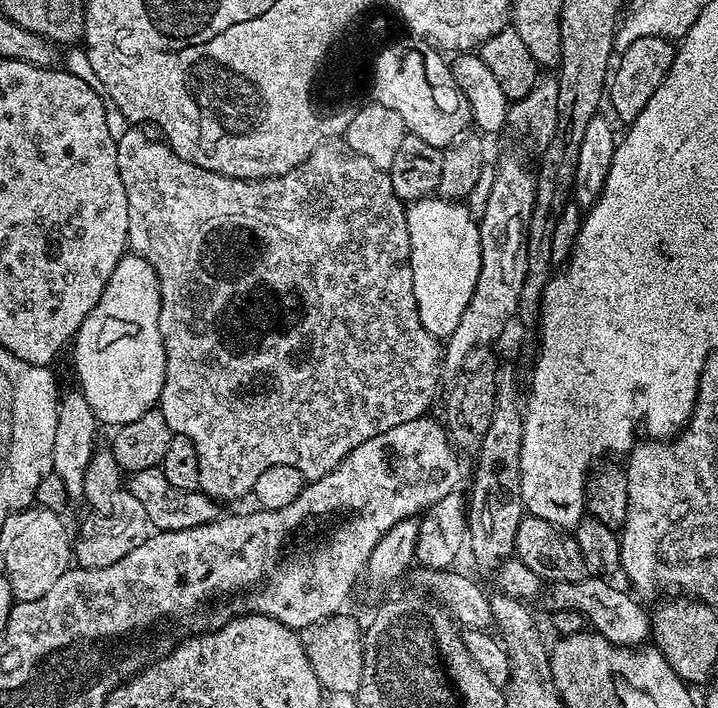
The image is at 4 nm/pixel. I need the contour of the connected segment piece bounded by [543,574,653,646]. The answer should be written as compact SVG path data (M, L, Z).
M588 574L578 580L558 580L547 585L546 591L543 593L544 604L549 608L549 613L556 613L558 611L564 611L567 608L571 611L580 611L584 615L585 621L590 625L591 631L598 633L598 635L606 638L610 642L615 644L623 644L625 646L640 646L645 643L651 637L652 634L652 622L650 619L649 609L643 608L645 605L641 603L639 599L631 591L625 590L623 592L620 588L615 588L611 584L611 579L601 578L596 574Z

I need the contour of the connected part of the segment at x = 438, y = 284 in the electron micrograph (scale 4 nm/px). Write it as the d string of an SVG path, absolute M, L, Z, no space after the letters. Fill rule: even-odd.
M439 194L425 196L423 200L413 200L407 205L408 233L410 234L410 266L414 274L414 302L418 302L418 318L422 318L422 326L430 330L430 334L437 338L447 338L458 330L458 322L462 319L462 313L466 306L470 306L470 298L474 294L474 286L478 286L478 274L480 273L480 226L477 217L467 208L467 203L459 200L446 200Z

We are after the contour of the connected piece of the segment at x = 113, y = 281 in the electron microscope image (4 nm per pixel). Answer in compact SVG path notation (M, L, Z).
M126 254L110 274L98 306L82 322L75 334L76 376L80 379L79 391L83 392L90 410L94 410L101 425L119 426L142 418L142 414L153 411L159 405L160 391L166 374L166 354L160 333L160 282L156 270L144 256Z

